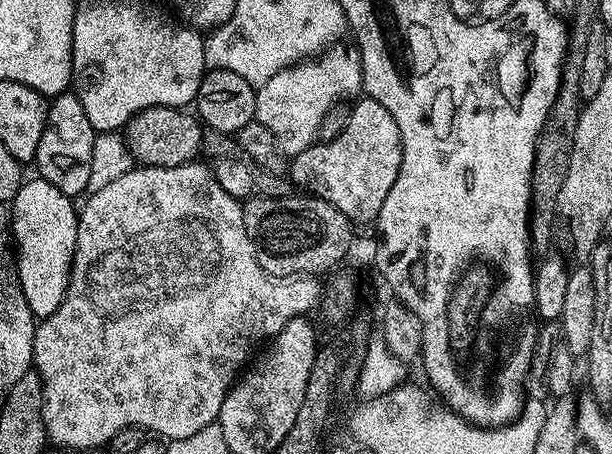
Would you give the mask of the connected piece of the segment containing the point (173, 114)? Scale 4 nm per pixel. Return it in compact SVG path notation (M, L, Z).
M155 106L143 110L125 125L123 139L138 165L147 168L166 168L194 163L201 156L202 131L203 125L192 111L185 108Z

